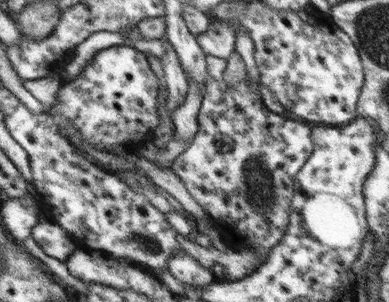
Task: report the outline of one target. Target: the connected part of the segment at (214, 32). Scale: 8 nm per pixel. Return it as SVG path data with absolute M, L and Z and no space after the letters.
M215 19L202 34L196 36L198 44L207 55L228 60L236 49L236 33L223 21Z

